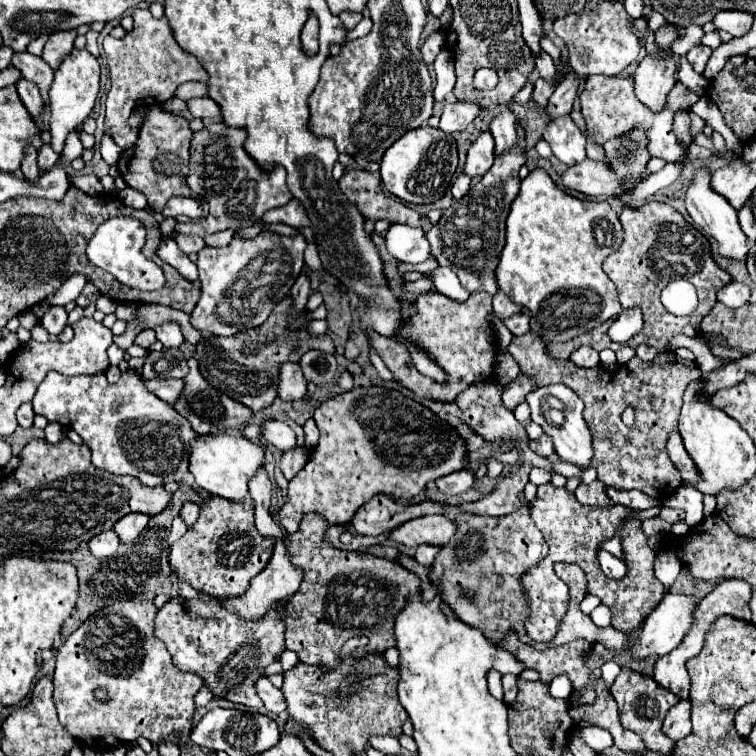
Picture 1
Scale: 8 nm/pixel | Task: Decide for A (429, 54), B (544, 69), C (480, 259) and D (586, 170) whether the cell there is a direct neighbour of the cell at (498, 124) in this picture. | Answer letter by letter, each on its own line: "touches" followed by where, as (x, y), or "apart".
A: apart
B: apart
C: touches (514, 143)
D: apart

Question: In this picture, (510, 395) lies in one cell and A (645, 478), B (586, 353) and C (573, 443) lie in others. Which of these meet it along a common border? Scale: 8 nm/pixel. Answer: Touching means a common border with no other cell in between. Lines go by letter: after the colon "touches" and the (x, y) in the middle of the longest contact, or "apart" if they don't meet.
A: touches (531, 378)
B: apart
C: touches (529, 394)

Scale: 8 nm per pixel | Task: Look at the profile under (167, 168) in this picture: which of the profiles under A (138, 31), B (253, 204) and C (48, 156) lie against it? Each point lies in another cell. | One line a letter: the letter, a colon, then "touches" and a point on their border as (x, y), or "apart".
A: touches (134, 143)
B: touches (188, 166)
C: apart

